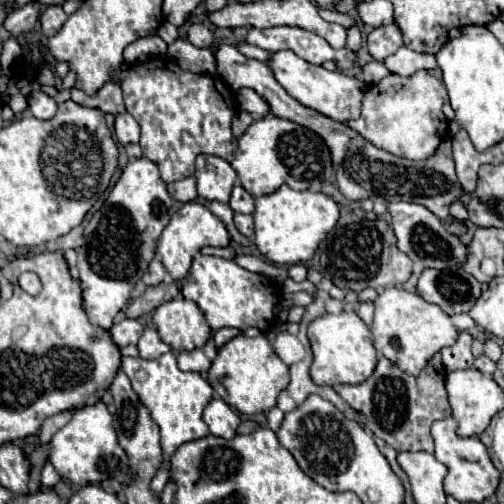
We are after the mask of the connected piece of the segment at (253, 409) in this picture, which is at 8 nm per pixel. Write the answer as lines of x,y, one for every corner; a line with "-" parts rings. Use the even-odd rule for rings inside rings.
235,336
219,350
217,358
213,360
209,368
209,384
223,402
241,414
253,416
259,412
269,412
277,404
279,392
289,386
289,368
279,360
265,336

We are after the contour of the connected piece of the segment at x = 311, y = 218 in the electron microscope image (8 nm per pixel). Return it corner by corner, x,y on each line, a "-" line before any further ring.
281,186
273,194
255,198
255,244
259,252
275,264
297,264
313,258
317,246
325,240
327,232
339,220
337,202
323,194
311,190
291,190
289,186

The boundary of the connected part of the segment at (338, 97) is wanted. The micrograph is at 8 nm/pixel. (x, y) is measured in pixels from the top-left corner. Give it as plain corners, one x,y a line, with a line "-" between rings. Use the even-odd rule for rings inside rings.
275,52
269,60
269,66
277,78
277,82
301,104
337,120
337,122
349,122
359,118
361,114
361,102
365,96
365,82
357,80
355,76
347,76
339,70
325,70
323,66
313,66
301,58
297,58
293,52

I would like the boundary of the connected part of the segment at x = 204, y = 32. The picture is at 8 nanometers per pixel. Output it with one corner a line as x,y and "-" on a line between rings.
191,24
187,36
189,36
189,42
199,48
209,48
213,44
213,32
203,24

